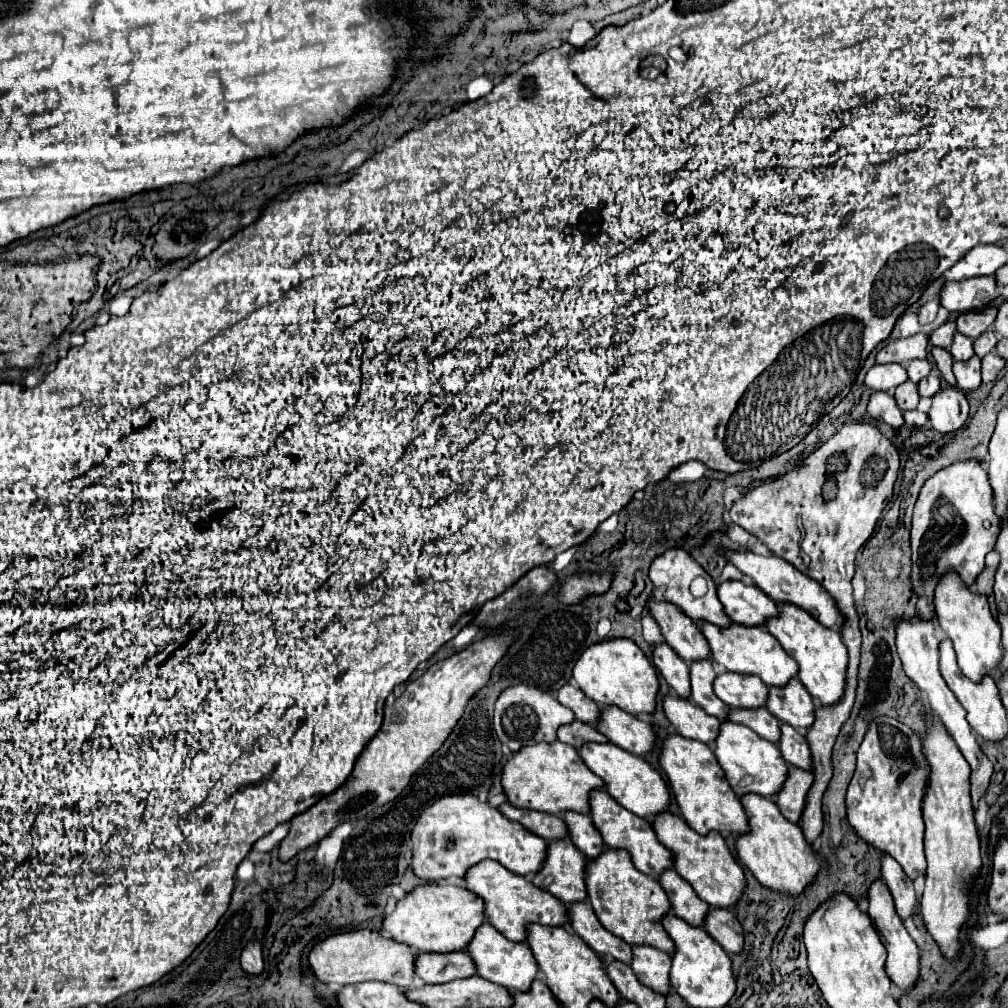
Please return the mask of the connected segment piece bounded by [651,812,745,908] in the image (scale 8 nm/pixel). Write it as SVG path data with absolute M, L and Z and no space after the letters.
M659 812L657 816L653 816L651 826L659 842L673 854L673 870L691 884L701 900L705 900L713 908L729 908L739 900L745 888L745 876L719 832L709 832L705 836L697 834L687 826L683 818L671 812Z

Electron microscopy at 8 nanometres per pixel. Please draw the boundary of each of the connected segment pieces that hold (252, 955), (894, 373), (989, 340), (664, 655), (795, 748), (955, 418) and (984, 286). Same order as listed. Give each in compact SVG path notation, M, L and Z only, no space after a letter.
M249 942L241 954L241 968L249 974L263 972L263 954L259 942Z
M875 364L867 376L865 376L865 386L871 390L891 390L899 386L901 382L907 380L907 370L901 364Z
M993 330L983 332L983 334L975 340L975 354L977 354L979 358L983 358L985 354L989 354L989 352L995 350L995 344L997 344L997 334L995 334Z
M665 642L653 646L653 664L677 696L689 698L689 666Z
M781 724L781 738L779 738L779 750L783 758L797 768L811 770L811 752L805 736L797 732L793 726Z
M945 388L945 390L939 390L939 394L935 394L927 414L929 414L931 428L935 428L937 432L943 432L943 434L955 432L965 424L969 416L969 404L961 390Z
M979 276L963 282L945 282L939 292L939 302L949 312L969 312L983 308L997 296L995 278Z

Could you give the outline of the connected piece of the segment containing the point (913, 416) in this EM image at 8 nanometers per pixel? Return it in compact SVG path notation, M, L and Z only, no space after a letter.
M909 410L909 412L903 412L903 420L905 420L907 426L921 428L921 426L927 424L927 414L919 412L919 410Z

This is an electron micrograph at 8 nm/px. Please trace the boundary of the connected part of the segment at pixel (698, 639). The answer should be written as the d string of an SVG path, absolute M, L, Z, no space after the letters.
M657 598L647 600L649 612L655 618L655 622L661 626L661 634L665 642L685 660L695 662L709 658L709 646L699 632L697 624L687 618L677 606L671 606L669 602L659 602Z

